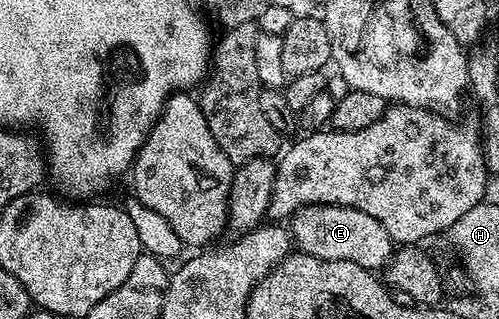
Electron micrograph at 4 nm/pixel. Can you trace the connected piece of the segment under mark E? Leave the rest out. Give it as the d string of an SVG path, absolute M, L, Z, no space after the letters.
M311 203L291 214L289 230L294 246L302 254L321 257L323 261L353 261L353 265L361 265L372 273L391 262L393 244L385 225L361 209Z

